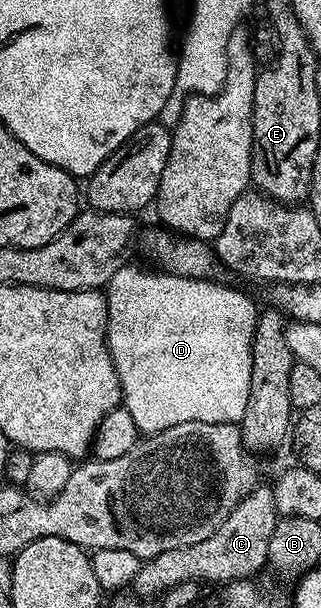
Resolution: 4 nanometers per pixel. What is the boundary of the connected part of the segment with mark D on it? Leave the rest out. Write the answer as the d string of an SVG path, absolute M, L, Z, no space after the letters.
M125 265L114 273L106 288L108 301L108 348L110 357L114 361L114 369L118 373L120 382L120 398L122 406L130 413L137 432L155 433L165 431L174 425L182 425L182 421L210 421L211 423L239 424L246 413L246 401L250 393L250 369L252 368L252 334L256 328L258 307L252 304L248 295L235 291L232 287L223 287L217 281L207 279L187 279L181 275L155 273L147 275L140 267Z

